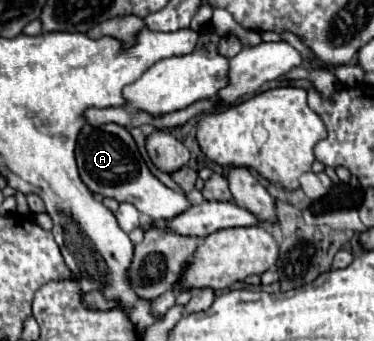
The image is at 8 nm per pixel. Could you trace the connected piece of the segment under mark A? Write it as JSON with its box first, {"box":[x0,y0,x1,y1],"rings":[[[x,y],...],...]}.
{"box":[76,123,192,221],"rings":[[[106,123],[100,127],[84,125],[78,135],[76,163],[78,163],[80,179],[94,195],[112,197],[118,203],[122,201],[132,203],[140,213],[150,215],[154,221],[172,219],[174,215],[186,211],[192,205],[184,193],[176,193],[168,189],[148,171],[132,135],[122,125],[116,123]]]}

